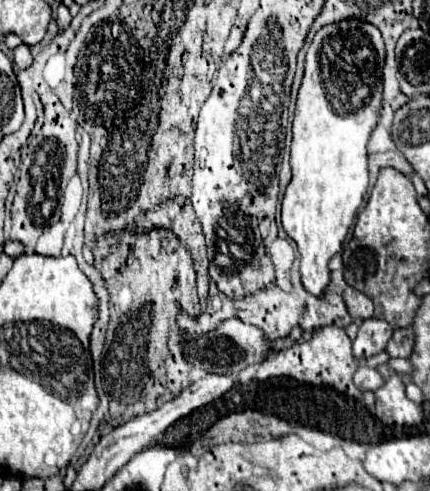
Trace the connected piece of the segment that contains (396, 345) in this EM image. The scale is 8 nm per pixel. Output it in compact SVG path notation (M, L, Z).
M410 326L398 328L386 346L386 352L392 358L410 358L412 350L414 350L414 330Z

